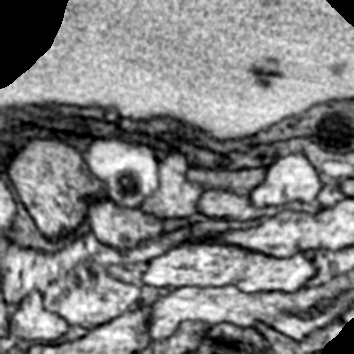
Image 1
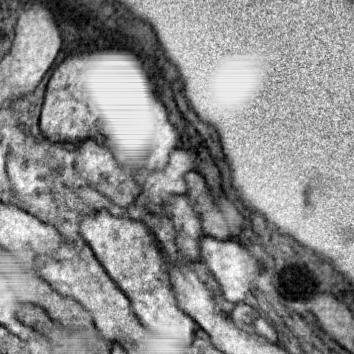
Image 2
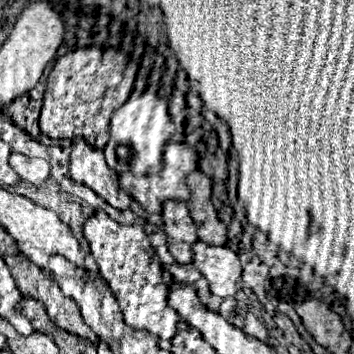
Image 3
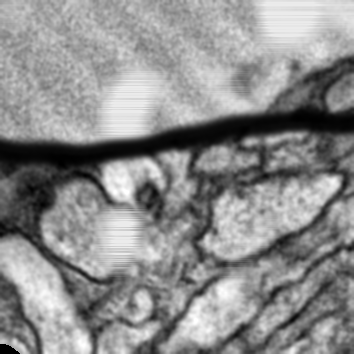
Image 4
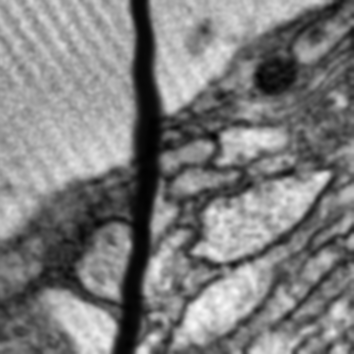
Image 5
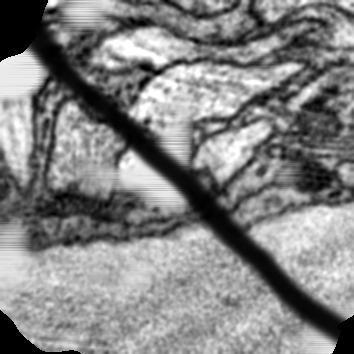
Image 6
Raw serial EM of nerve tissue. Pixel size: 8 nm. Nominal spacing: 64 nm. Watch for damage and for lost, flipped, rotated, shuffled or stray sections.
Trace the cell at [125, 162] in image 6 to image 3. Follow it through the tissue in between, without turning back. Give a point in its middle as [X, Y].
[137, 133]

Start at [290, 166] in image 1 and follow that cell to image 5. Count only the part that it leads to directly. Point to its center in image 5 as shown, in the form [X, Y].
[243, 141]

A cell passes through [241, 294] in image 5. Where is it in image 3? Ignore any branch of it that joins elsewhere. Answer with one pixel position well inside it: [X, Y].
[37, 230]

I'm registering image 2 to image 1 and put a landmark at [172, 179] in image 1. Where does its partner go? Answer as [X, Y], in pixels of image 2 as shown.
[178, 167]

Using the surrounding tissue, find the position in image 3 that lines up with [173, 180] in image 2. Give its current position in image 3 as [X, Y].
[174, 183]

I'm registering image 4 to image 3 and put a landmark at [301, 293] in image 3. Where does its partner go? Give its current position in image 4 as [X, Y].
[314, 106]

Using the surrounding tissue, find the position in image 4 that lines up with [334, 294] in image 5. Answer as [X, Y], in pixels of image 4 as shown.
[330, 308]

